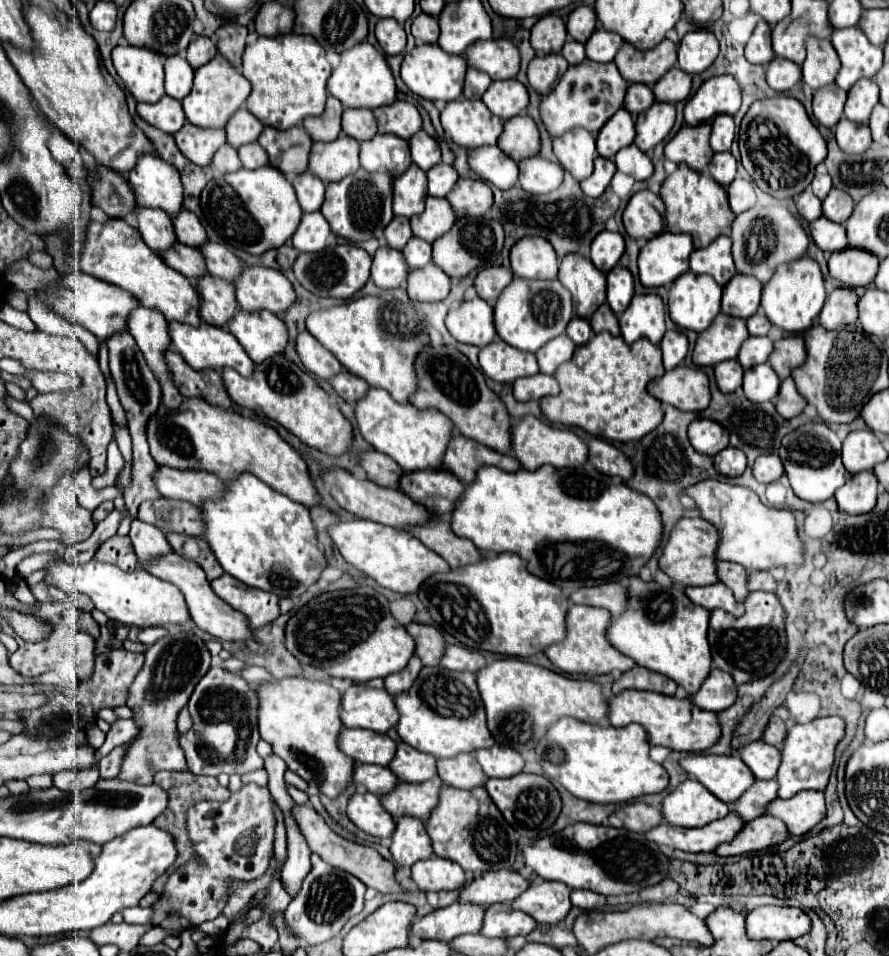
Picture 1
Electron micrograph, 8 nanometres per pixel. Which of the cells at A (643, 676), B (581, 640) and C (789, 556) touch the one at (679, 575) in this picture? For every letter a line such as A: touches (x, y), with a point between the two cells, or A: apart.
A: apart
B: apart
C: touches (717, 532)

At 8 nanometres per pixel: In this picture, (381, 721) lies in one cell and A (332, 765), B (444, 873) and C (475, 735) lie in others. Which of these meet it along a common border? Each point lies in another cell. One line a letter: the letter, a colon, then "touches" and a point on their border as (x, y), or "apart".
A: touches (339, 711)
B: apart
C: touches (396, 709)

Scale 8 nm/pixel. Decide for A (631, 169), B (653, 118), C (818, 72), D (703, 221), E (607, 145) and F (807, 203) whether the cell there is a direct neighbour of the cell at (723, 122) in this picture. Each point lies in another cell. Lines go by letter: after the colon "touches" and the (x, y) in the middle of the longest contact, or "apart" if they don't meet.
A: apart
B: apart
C: apart
D: apart
E: apart
F: apart

